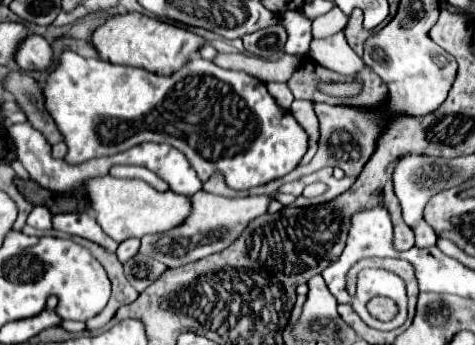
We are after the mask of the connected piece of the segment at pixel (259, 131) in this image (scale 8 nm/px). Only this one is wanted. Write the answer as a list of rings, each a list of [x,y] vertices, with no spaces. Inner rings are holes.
[[[64,51],[44,79],[42,95],[44,109],[52,115],[64,137],[68,147],[64,161],[70,165],[80,165],[94,157],[110,157],[144,141],[170,143],[186,155],[200,181],[206,181],[214,171],[222,171],[228,187],[250,189],[284,177],[298,167],[306,153],[306,131],[290,111],[282,109],[272,99],[262,81],[242,71],[222,69],[198,55],[188,59],[188,65],[172,75],[156,75],[140,67],[112,65],[102,59],[86,59],[72,51]]]

